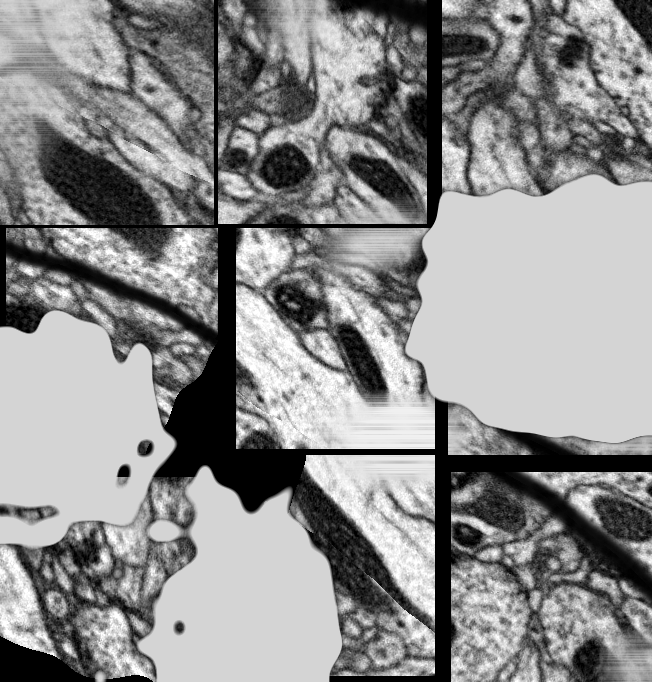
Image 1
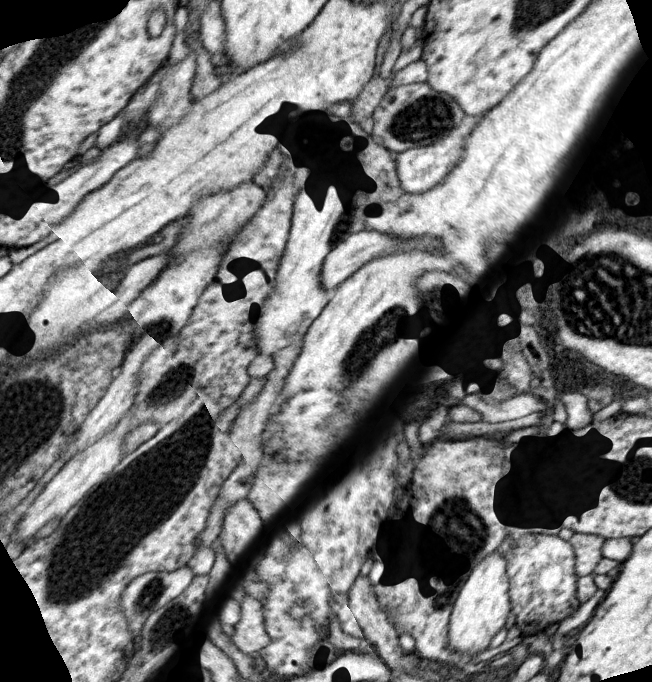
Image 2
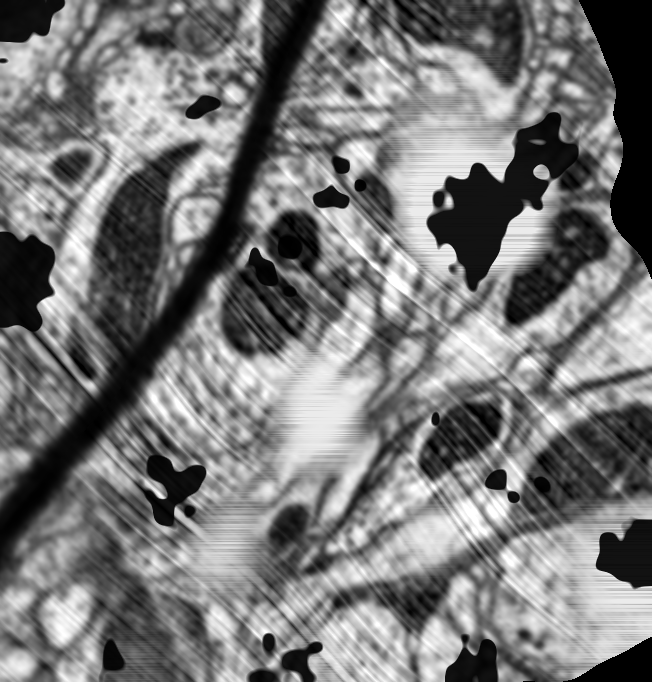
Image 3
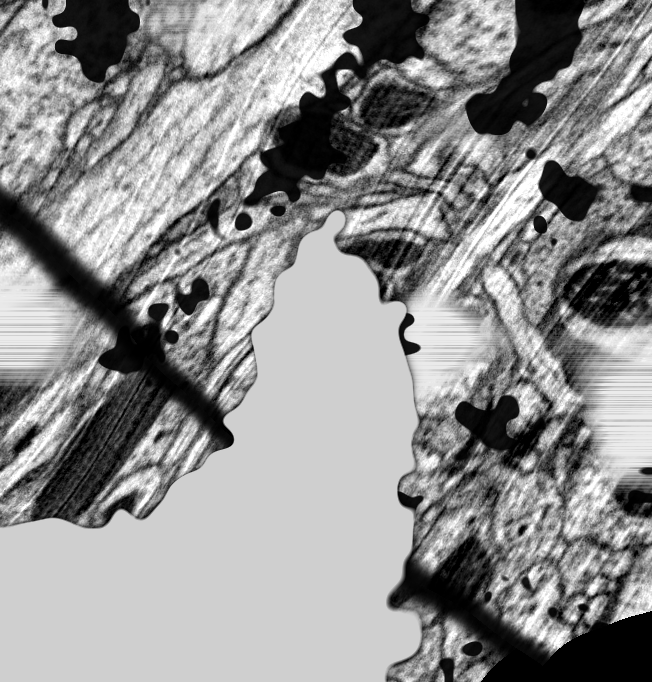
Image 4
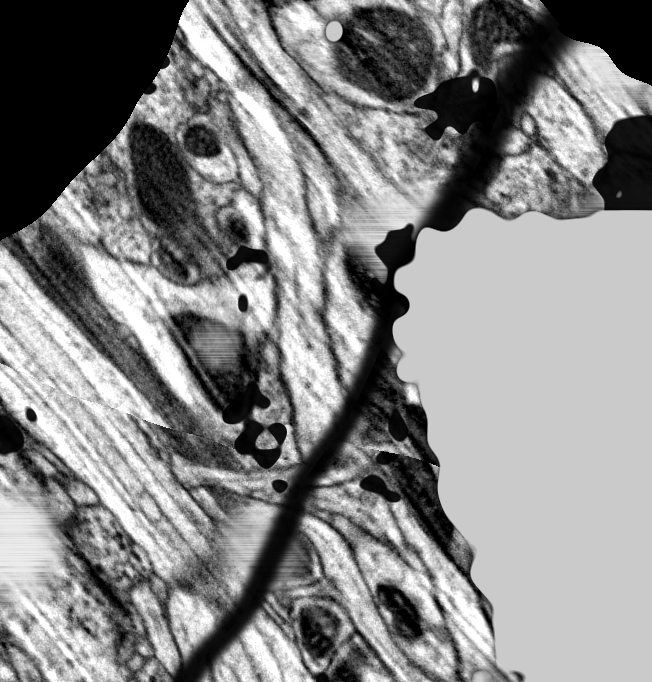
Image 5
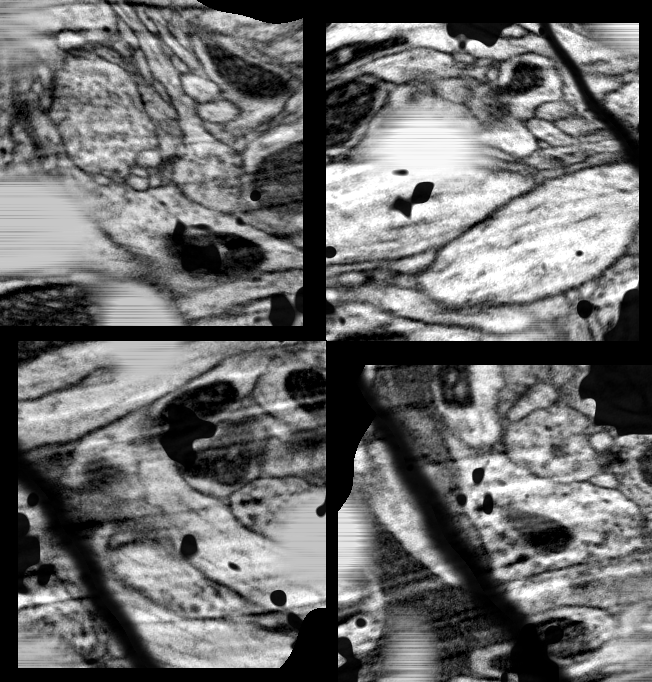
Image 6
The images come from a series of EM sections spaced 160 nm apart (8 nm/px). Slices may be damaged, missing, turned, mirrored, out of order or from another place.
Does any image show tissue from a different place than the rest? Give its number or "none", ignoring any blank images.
3

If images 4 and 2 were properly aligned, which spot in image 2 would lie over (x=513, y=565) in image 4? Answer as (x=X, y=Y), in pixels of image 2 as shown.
(x=508, y=540)

